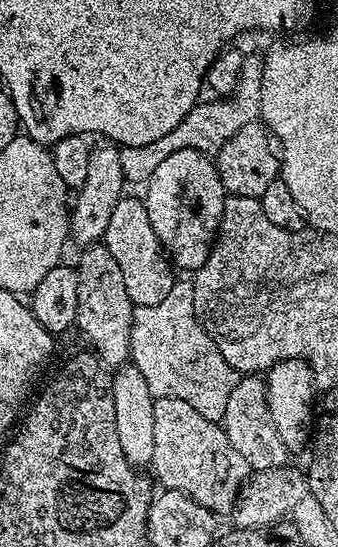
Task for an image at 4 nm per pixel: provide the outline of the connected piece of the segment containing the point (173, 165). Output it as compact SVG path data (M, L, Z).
M192 148L177 150L169 154L153 170L145 182L145 203L149 222L162 244L163 251L176 269L200 268L209 258L215 233L219 230L225 193L214 159L208 153Z

